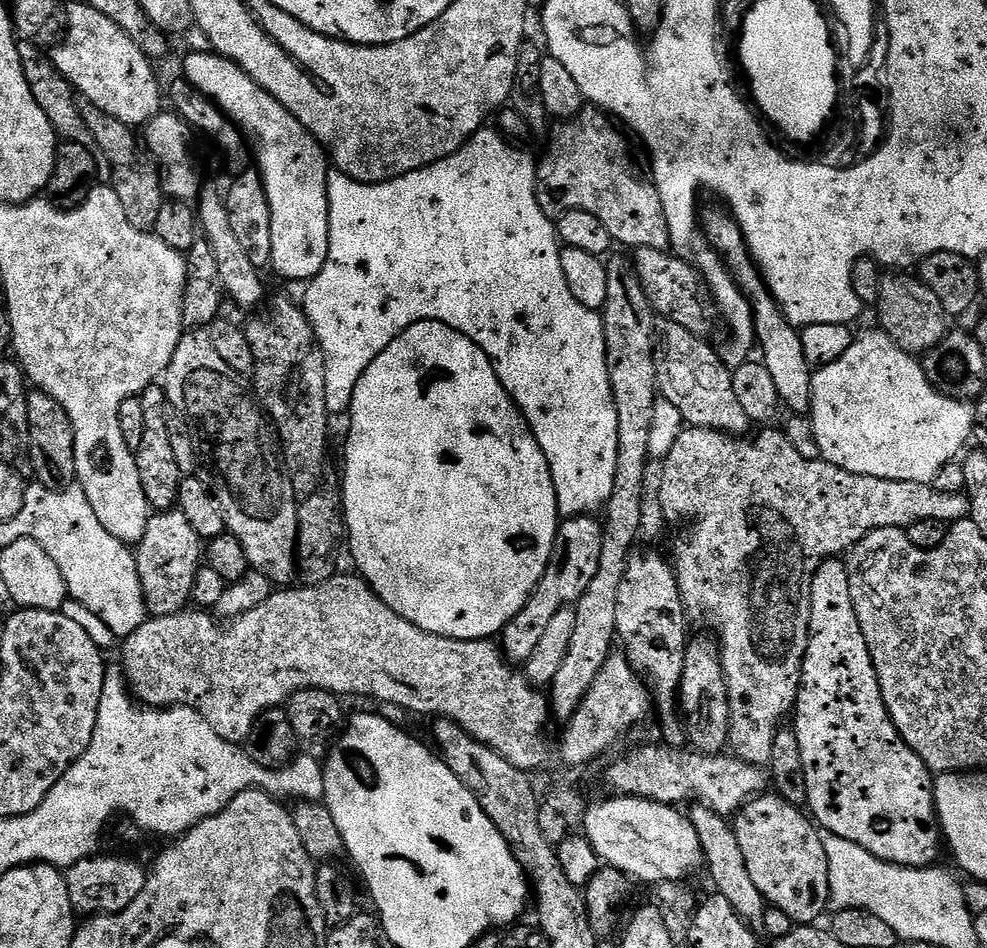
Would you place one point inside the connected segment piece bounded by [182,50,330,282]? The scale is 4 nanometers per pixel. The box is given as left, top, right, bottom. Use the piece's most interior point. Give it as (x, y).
(294, 167)

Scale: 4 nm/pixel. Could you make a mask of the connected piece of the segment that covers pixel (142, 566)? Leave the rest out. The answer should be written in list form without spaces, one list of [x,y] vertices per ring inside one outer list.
[[[178,510],[149,515],[146,534],[134,548],[145,606],[152,616],[169,616],[189,607],[194,578],[202,566],[202,541],[186,514]]]

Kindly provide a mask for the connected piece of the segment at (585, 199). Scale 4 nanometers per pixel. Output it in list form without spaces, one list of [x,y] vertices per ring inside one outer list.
[[[588,106],[572,120],[551,129],[552,141],[536,164],[538,206],[550,218],[559,218],[570,210],[587,210],[610,230],[617,245],[625,244],[629,250],[665,250],[672,239],[656,183],[636,165],[623,134],[615,126],[609,113]]]

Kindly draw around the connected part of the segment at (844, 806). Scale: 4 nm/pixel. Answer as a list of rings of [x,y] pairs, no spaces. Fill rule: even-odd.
[[[829,558],[818,566],[814,574],[814,582],[810,590],[810,634],[808,635],[808,649],[802,666],[802,678],[800,679],[800,698],[794,709],[794,731],[798,738],[798,746],[802,749],[802,770],[806,778],[806,790],[808,791],[807,811],[811,819],[824,832],[838,834],[838,838],[846,838],[846,842],[854,842],[862,846],[862,850],[870,850],[874,858],[882,858],[891,864],[906,866],[907,868],[927,868],[935,865],[942,852],[942,833],[940,821],[936,815],[936,789],[934,787],[933,773],[910,750],[910,746],[898,734],[894,722],[884,705],[884,699],[880,693],[880,683],[876,677],[876,671],[870,658],[870,650],[866,646],[866,638],[862,634],[862,626],[858,626],[858,614],[854,614],[854,602],[850,598],[850,578],[848,577],[848,565],[843,559]]]

